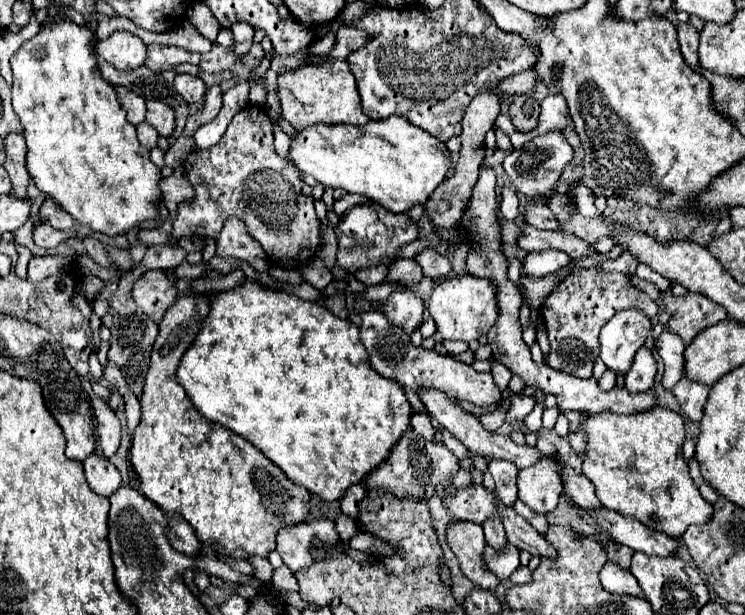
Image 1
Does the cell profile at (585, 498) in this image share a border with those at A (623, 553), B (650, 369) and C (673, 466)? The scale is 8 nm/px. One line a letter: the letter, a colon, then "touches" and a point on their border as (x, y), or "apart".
A: apart
B: apart
C: touches (594, 489)

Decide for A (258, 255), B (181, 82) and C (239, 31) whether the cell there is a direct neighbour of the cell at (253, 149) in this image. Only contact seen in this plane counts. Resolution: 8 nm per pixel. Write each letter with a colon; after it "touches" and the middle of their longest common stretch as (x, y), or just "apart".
A: touches (248, 234)
B: apart
C: apart

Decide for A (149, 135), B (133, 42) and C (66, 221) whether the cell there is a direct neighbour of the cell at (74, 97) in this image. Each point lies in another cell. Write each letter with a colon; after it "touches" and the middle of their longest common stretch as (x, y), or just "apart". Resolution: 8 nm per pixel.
A: touches (139, 140)
B: touches (95, 49)
C: touches (63, 209)

